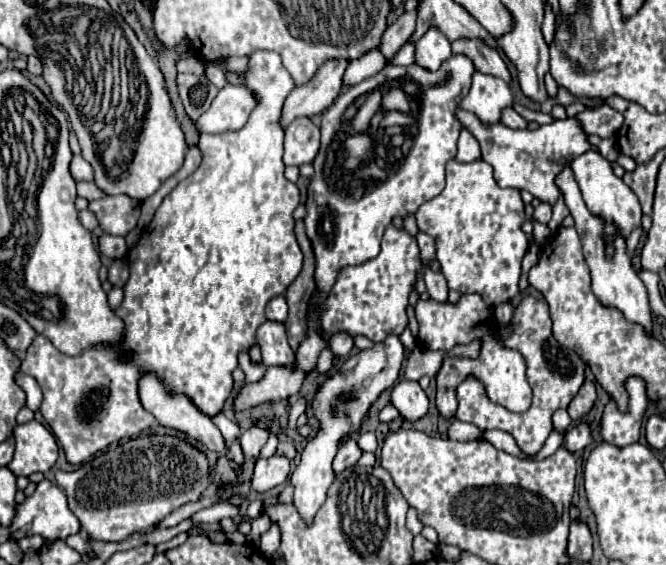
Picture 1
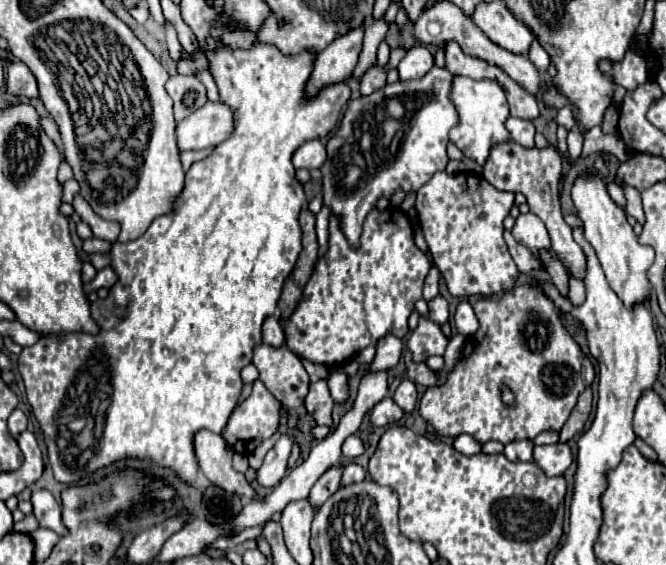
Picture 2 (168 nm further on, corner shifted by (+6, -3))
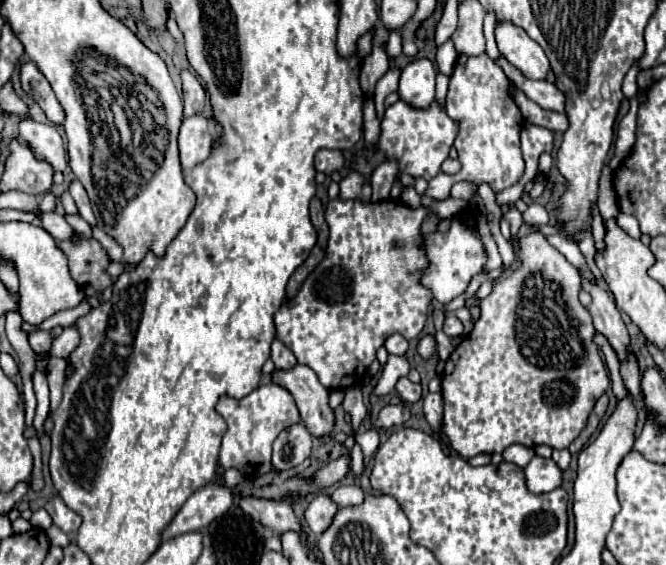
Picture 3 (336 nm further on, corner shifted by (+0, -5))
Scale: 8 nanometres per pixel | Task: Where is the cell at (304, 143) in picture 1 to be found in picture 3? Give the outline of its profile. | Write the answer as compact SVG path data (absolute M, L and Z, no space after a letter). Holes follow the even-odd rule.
M319 149L315 155L315 169L323 173L333 173L339 167L343 167L343 153L333 149Z

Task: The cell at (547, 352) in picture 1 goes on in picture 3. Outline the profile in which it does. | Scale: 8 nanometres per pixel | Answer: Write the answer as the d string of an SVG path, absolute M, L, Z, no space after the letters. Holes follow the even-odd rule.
M523 223L517 239L521 267L501 279L491 295L481 301L481 317L475 329L455 347L441 377L441 433L449 437L451 447L465 459L479 453L503 453L513 443L567 449L585 427L595 401L609 385L607 367L601 361L599 347L593 343L595 329L591 315L577 299L581 289L577 269L547 241L537 225Z

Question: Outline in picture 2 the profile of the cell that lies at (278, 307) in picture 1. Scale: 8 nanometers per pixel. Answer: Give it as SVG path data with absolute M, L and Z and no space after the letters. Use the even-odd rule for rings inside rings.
M269 317L263 323L263 343L269 347L283 347L285 345L285 337L283 337L277 317Z

